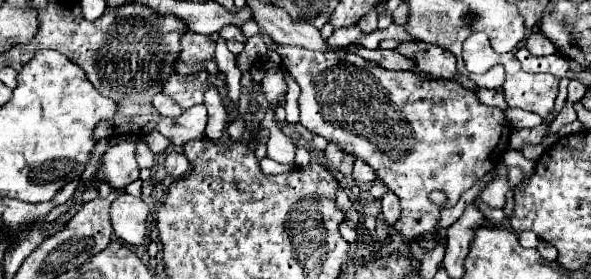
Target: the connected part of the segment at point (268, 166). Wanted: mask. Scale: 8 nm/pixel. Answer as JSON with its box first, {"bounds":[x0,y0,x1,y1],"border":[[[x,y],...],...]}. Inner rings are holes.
{"bounds":[260,157,296,175],"border":[[[268,157],[260,161],[260,167],[262,167],[262,171],[264,171],[266,175],[278,175],[278,173],[286,173],[286,171],[296,169],[296,165],[282,165],[282,163],[276,163],[276,161],[268,159]]]}

